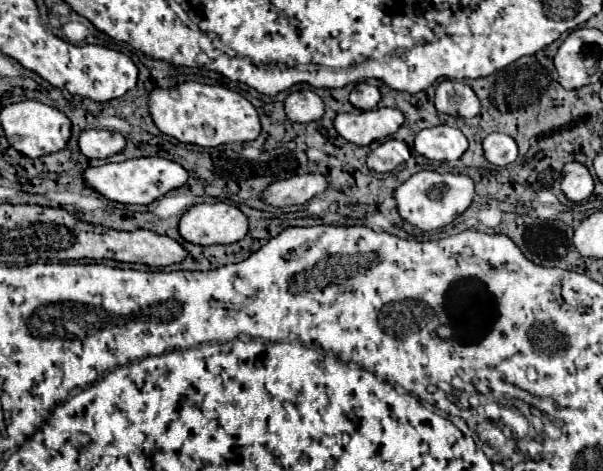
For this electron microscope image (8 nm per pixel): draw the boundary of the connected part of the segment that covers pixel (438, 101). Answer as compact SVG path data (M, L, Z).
M444 80L436 88L434 96L436 110L450 116L462 116L462 118L474 118L480 112L480 102L474 90L458 80Z

